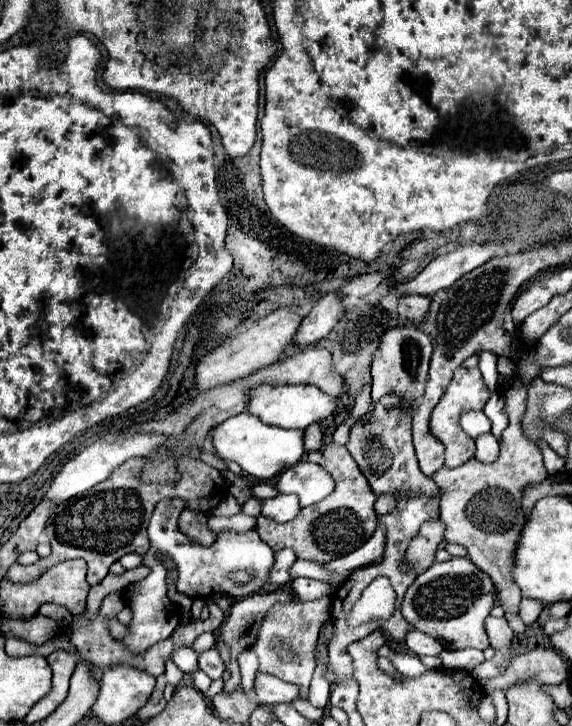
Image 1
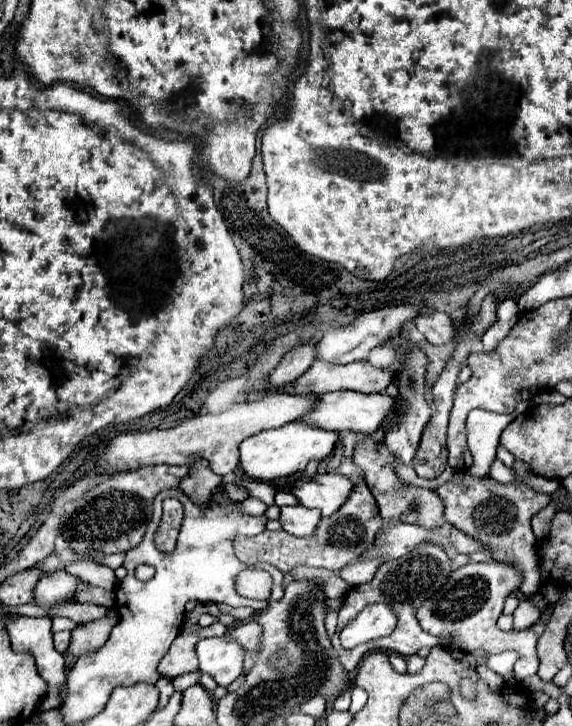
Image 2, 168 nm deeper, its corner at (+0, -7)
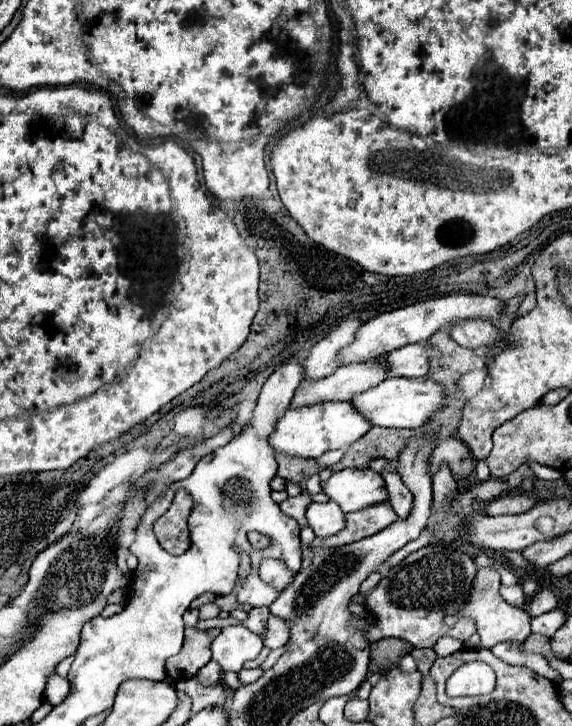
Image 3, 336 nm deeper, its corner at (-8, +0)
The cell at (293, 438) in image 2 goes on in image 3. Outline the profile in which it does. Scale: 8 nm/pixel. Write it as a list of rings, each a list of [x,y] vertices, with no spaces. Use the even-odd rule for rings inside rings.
[[[328,402],[318,404],[310,408],[298,408],[288,410],[268,436],[268,442],[276,452],[282,452],[286,456],[298,456],[298,458],[320,458],[328,450],[348,448],[352,442],[362,438],[370,430],[370,422],[364,420],[348,402]]]

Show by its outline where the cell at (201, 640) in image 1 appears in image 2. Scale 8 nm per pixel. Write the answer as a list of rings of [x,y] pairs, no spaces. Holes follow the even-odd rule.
[[[246,621],[240,623],[236,629],[230,631],[234,639],[238,639],[248,651],[256,651],[260,647],[260,637],[262,637],[262,627],[256,621]]]

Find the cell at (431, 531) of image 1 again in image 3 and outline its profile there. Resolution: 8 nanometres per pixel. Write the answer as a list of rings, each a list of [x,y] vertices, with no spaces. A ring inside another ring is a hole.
[[[384,470],[380,472],[384,482],[386,482],[386,488],[388,488],[388,498],[390,498],[390,504],[394,508],[394,512],[404,518],[408,516],[410,512],[410,504],[412,504],[412,494],[410,490],[402,484],[400,476],[396,472],[390,472],[390,470]]]

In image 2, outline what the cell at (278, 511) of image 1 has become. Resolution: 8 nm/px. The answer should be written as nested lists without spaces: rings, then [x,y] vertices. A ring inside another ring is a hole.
[[[296,505],[296,507],[282,507],[280,513],[280,523],[284,527],[284,531],[296,535],[296,537],[312,537],[318,523],[320,523],[320,511],[316,509],[308,509],[304,505]]]

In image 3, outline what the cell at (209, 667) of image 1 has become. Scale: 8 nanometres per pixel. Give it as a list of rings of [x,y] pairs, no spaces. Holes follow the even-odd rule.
[[[242,624],[226,626],[212,642],[212,660],[216,660],[224,672],[238,672],[242,670],[244,662],[258,656],[262,646],[262,638]]]

